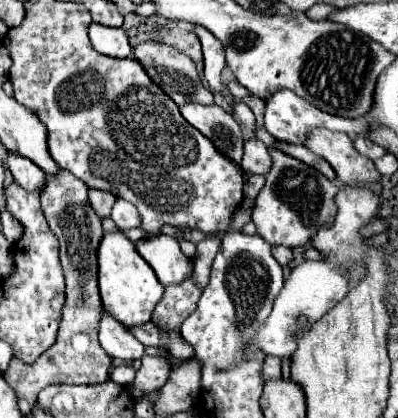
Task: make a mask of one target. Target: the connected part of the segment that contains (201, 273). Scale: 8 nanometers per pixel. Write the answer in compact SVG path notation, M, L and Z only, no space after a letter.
M206 237L204 241L198 243L198 251L194 257L194 283L196 287L204 289L210 281L210 269L214 255L220 249L220 237Z

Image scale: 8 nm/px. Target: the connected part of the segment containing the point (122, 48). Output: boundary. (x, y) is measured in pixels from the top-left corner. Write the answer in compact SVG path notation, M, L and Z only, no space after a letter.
M98 23L90 25L90 43L98 53L108 57L128 57L132 49L124 29L104 27Z

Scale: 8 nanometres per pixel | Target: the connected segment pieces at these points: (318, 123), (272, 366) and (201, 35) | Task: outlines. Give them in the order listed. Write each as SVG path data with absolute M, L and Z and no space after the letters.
M280 89L270 99L266 99L264 123L266 123L266 129L270 131L270 135L274 139L296 143L296 145L300 145L300 143L306 141L310 127L326 127L326 129L334 129L334 131L344 131L348 135L366 135L366 131L370 129L370 119L366 119L366 117L344 119L344 117L338 117L338 115L328 115L328 113L320 111L316 105L312 105L306 99L298 97L290 89Z
M268 357L264 361L264 369L262 369L262 375L264 375L264 381L266 379L272 379L272 377L280 377L280 359L278 357Z
M196 25L196 35L198 35L198 39L202 43L202 51L204 51L204 77L208 81L208 87L214 93L222 93L226 89L226 85L222 81L222 69L226 67L222 43L210 31L202 29L200 25Z

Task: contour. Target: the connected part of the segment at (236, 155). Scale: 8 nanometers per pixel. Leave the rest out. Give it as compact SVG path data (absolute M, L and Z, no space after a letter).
M186 103L180 107L182 117L194 125L200 133L204 133L218 151L226 153L232 161L240 163L244 137L240 137L240 125L232 113L218 105L198 105Z

